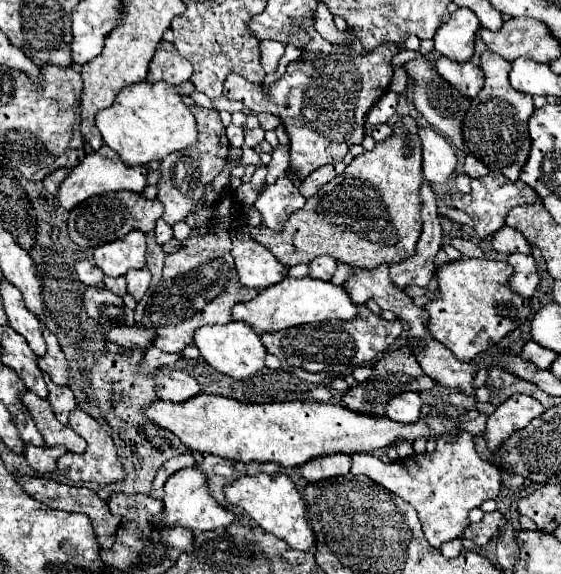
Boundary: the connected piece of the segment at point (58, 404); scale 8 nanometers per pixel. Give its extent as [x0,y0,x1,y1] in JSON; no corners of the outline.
[45,376,77,426]

